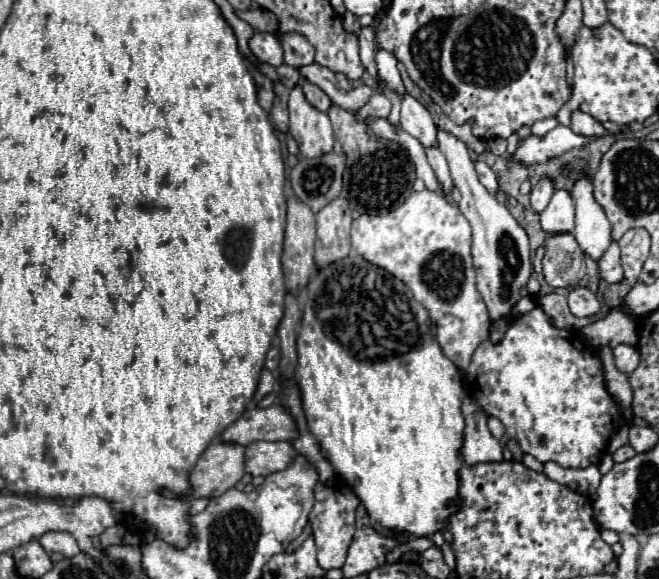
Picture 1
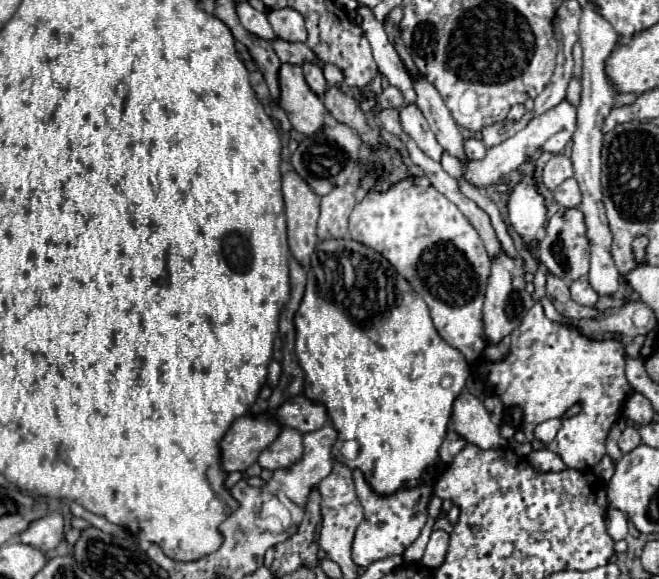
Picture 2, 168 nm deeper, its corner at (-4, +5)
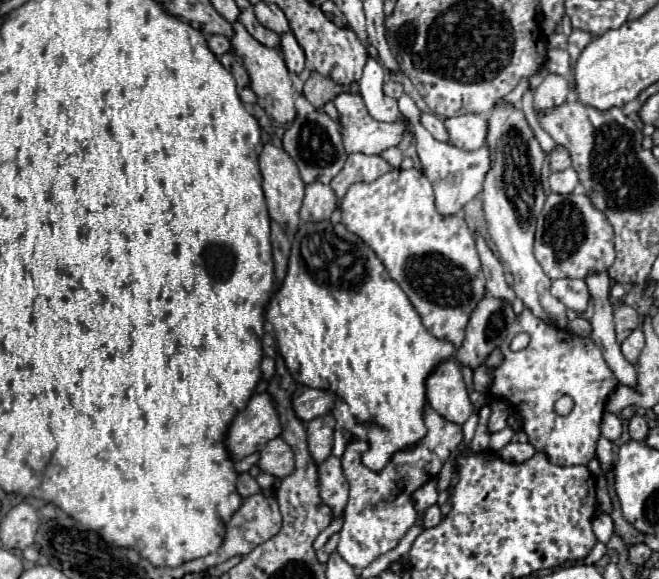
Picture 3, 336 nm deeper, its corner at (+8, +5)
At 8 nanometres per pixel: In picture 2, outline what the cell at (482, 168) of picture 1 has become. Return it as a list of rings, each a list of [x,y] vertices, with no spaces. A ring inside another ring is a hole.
[[[468,138],[464,146],[466,146],[466,154],[468,154],[468,158],[472,158],[472,160],[480,160],[480,158],[484,158],[484,154],[486,154],[486,148],[484,148],[484,144],[482,144],[480,140]]]

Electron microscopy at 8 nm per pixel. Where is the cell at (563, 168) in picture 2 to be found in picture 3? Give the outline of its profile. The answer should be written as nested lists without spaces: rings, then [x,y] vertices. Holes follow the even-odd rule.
[[[556,146],[550,154],[550,170],[558,172],[558,170],[564,170],[564,168],[570,168],[570,166],[572,166],[572,162],[570,162],[568,150],[564,150],[564,146]]]

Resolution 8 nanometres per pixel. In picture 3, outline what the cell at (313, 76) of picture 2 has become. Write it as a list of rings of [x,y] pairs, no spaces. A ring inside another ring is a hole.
[[[290,30],[280,36],[280,52],[282,52],[282,58],[290,72],[298,74],[304,70],[304,60],[306,60],[304,50],[300,48],[298,40],[294,38],[294,34]]]

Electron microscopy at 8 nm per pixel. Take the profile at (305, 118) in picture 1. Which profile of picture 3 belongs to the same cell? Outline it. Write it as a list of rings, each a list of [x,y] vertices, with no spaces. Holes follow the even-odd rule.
[[[236,20],[232,22],[232,38],[230,38],[230,44],[232,44],[232,50],[238,58],[242,58],[242,66],[248,70],[248,76],[250,76],[250,88],[252,92],[256,94],[256,100],[258,100],[258,106],[266,110],[268,116],[272,116],[274,120],[278,120],[280,124],[286,124],[286,122],[292,122],[294,116],[296,116],[296,108],[294,108],[294,100],[298,98],[298,92],[290,80],[290,74],[288,74],[288,68],[280,56],[280,52],[276,48],[268,48],[260,42],[256,42],[248,30]]]

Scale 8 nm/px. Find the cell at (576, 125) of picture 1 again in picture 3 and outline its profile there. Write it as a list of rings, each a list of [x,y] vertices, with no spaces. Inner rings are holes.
[[[550,50],[548,58],[546,58],[546,68],[548,68],[548,72],[560,74],[560,76],[570,74],[572,66],[570,66],[568,50]]]

